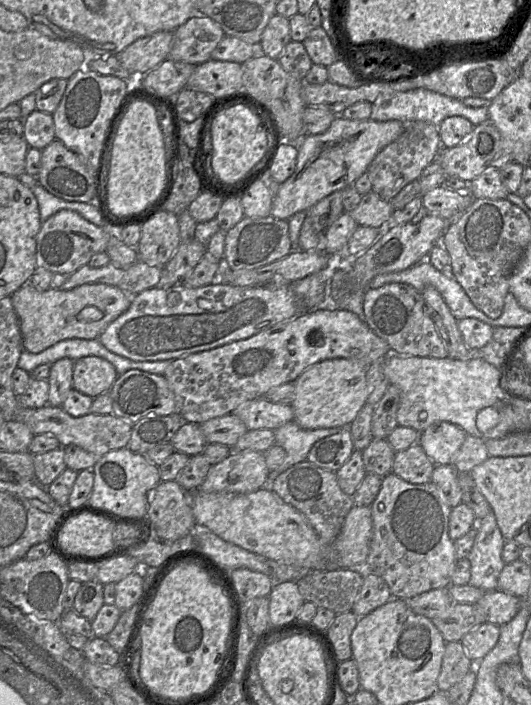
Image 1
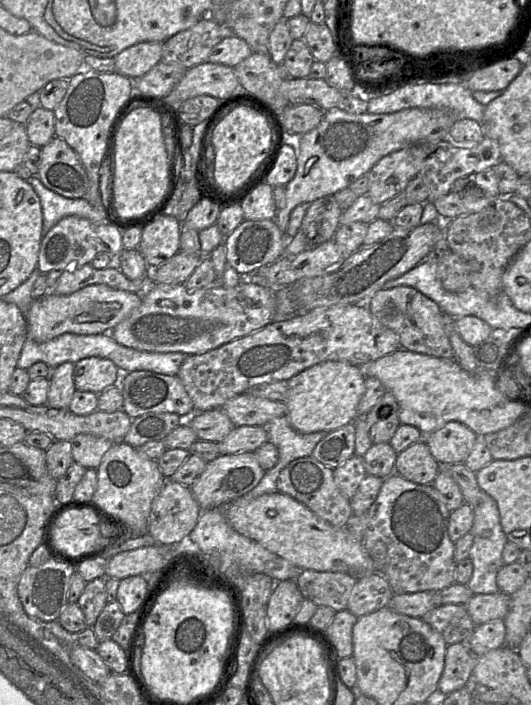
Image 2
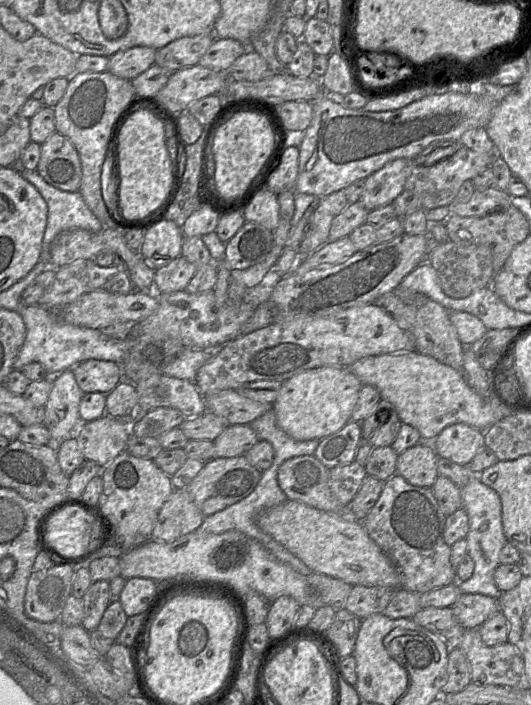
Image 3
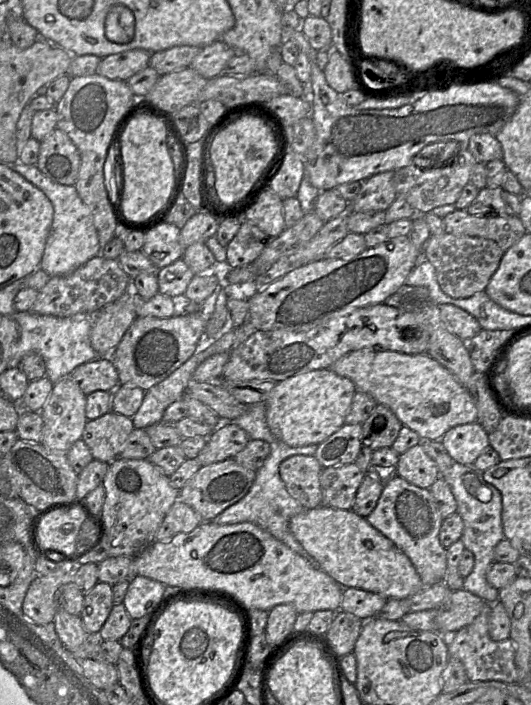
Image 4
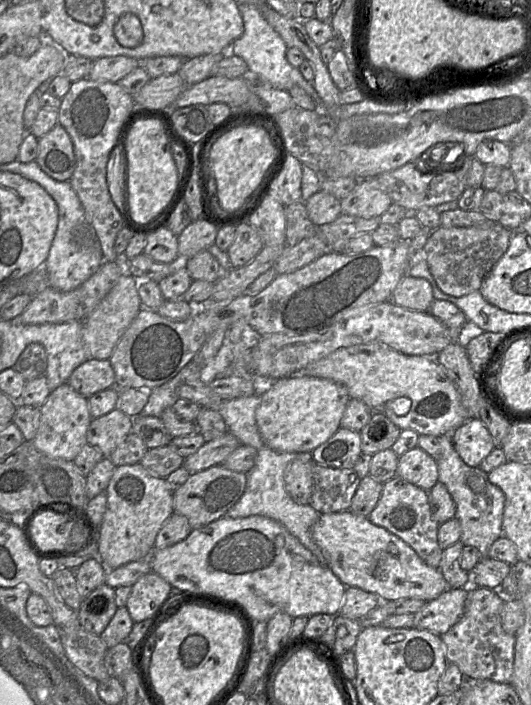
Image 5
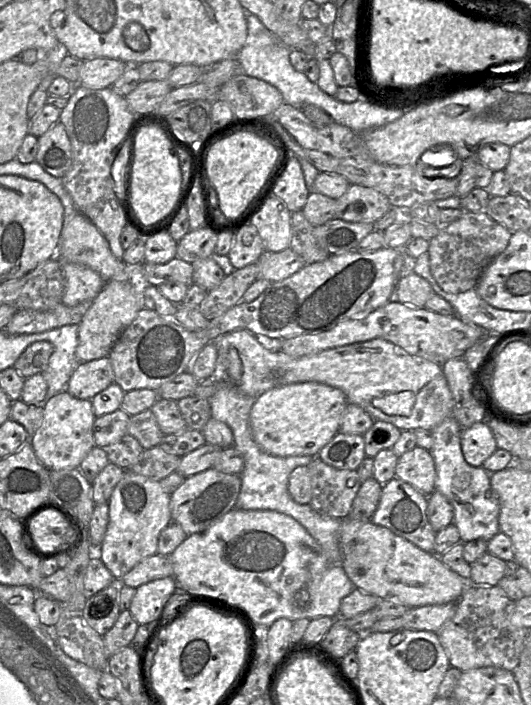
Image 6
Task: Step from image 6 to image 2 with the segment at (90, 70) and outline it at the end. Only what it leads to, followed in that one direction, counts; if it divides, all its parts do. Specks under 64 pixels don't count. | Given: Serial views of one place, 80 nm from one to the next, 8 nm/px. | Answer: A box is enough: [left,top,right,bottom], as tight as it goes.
[114,43,163,79]

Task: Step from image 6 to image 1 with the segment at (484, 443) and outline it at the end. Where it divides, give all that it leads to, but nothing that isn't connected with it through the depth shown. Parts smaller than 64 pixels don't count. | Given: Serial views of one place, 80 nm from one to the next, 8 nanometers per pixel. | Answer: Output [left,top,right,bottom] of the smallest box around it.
[418,422,467,465]

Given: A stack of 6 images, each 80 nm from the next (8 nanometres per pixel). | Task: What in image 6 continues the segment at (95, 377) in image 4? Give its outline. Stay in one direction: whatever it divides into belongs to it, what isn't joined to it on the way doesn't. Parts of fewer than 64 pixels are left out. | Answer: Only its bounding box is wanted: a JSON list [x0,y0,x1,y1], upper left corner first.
[65,356,114,400]

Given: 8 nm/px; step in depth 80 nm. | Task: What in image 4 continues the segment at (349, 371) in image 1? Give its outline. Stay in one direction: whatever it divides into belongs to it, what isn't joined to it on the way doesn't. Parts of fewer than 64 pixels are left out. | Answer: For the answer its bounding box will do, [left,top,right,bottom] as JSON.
[265,368,355,446]

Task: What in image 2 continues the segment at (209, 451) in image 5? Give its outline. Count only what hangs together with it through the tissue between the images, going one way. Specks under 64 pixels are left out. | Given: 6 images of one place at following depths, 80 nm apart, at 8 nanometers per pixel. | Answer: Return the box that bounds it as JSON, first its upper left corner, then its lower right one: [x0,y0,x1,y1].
[217,426,268,454]

